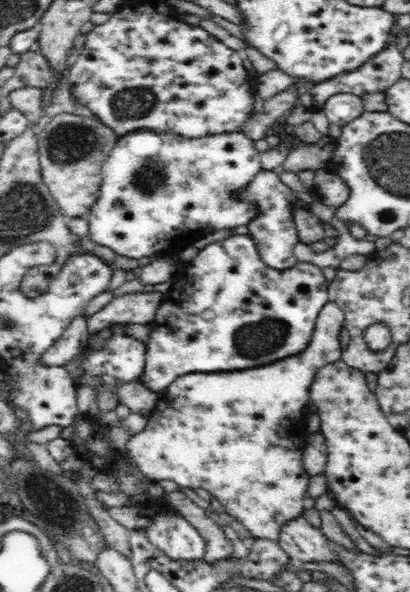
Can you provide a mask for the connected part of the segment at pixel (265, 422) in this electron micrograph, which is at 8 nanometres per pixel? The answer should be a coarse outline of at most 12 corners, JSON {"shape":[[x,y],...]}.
{"shape":[[328,302],[302,352],[184,374],[123,449],[278,541],[311,478],[304,408],[341,360]]}

